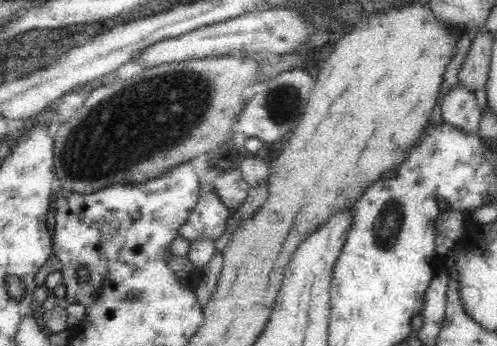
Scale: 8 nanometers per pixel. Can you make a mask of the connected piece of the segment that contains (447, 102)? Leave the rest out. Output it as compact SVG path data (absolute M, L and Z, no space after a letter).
M454 85L443 95L441 117L444 123L467 135L479 132L481 113L478 104L474 93L462 85Z

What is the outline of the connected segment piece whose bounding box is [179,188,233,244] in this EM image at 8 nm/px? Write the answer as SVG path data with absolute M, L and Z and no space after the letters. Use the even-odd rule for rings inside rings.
M207 188L190 214L190 220L181 226L179 235L191 244L202 240L218 242L224 236L232 217L233 210L221 202L212 188Z

